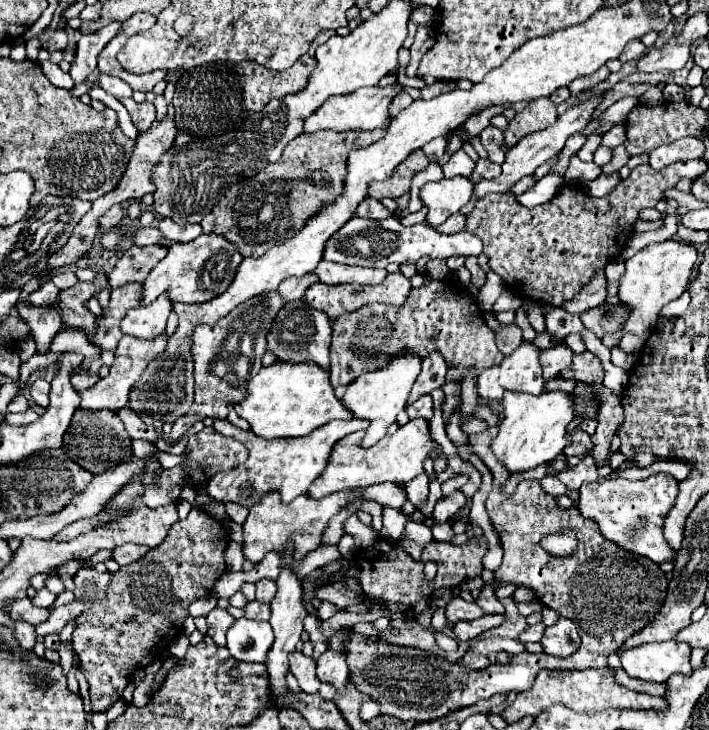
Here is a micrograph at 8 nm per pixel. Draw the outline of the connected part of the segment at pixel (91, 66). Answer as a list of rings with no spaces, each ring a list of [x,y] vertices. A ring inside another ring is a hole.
[[[112,22],[96,32],[84,34],[78,44],[76,44],[76,60],[72,62],[70,68],[70,76],[74,78],[74,82],[84,82],[94,70],[96,70],[96,62],[98,62],[98,54],[102,52],[102,48],[118,36],[118,32],[122,30],[122,22]]]

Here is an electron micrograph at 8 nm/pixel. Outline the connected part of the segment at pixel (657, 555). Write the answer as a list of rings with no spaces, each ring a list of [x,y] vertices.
[[[654,474],[646,480],[632,482],[622,478],[598,480],[594,484],[582,484],[578,490],[578,510],[582,516],[598,522],[600,532],[614,540],[620,548],[646,556],[656,564],[676,560],[678,552],[664,538],[664,520],[678,496],[678,480],[670,474]]]

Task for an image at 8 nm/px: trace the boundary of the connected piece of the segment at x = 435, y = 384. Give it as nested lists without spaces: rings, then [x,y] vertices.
[[[432,352],[422,360],[422,372],[416,378],[408,404],[412,404],[414,400],[418,400],[422,394],[430,394],[434,388],[442,388],[446,382],[446,360],[442,354]]]

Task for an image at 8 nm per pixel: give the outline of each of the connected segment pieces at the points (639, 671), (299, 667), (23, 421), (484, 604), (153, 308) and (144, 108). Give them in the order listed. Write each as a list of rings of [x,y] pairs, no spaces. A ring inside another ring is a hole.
[[[656,642],[640,644],[620,654],[622,668],[636,678],[650,682],[666,682],[672,674],[690,676],[692,650],[656,650]]]
[[[294,650],[290,654],[290,670],[296,676],[296,680],[298,680],[298,684],[300,684],[300,688],[304,692],[308,692],[308,694],[318,692],[320,680],[316,676],[316,662],[314,662],[314,658],[308,658],[302,652]]]
[[[26,410],[26,412],[22,412],[22,414],[8,414],[4,420],[6,420],[8,424],[12,424],[12,426],[26,426],[26,424],[34,422],[36,418],[38,418],[38,414],[36,414],[34,410]]]
[[[484,584],[476,604],[484,610],[484,614],[504,614],[504,604],[496,598],[496,590],[490,584]]]
[[[162,294],[148,306],[132,308],[124,316],[120,328],[122,328],[124,334],[150,340],[150,338],[158,336],[166,328],[166,320],[168,320],[170,310],[172,310],[172,302],[170,302],[170,298],[166,294]]]
[[[120,98],[120,102],[128,108],[130,118],[132,118],[132,122],[134,122],[138,134],[144,134],[144,132],[152,126],[152,122],[156,120],[156,108],[154,108],[152,102],[142,102],[142,104],[138,104],[138,102],[134,102],[132,98]]]

